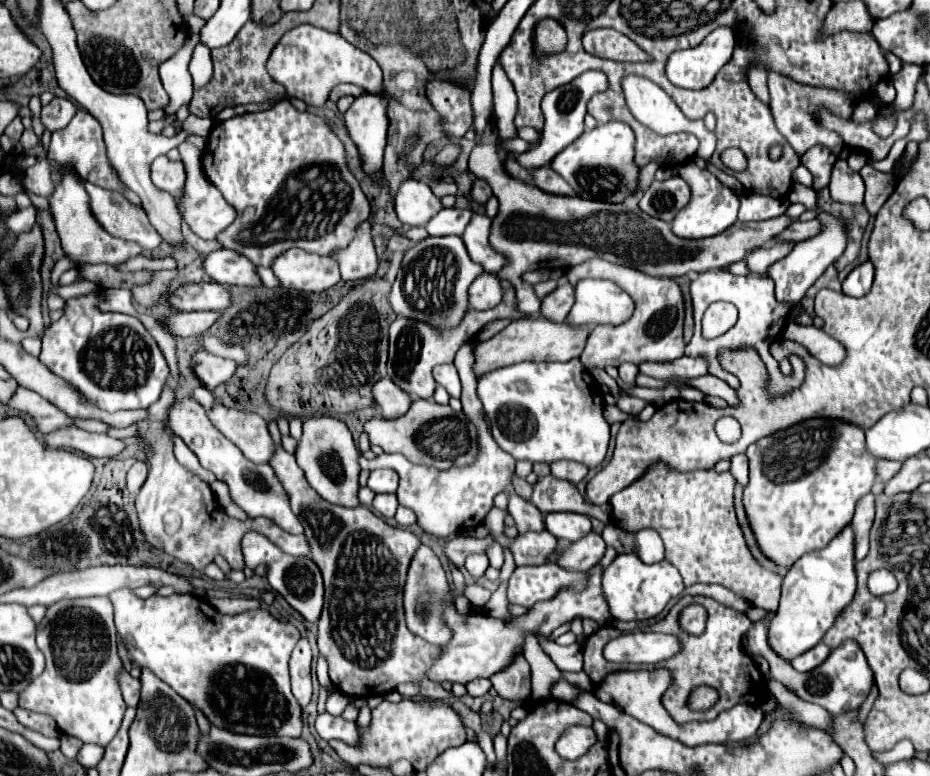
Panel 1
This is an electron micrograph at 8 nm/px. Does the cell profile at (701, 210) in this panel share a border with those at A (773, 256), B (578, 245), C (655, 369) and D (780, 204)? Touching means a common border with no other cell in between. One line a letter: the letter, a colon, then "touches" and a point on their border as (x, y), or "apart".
A: apart
B: touches (700, 237)
C: apart
D: touches (739, 207)

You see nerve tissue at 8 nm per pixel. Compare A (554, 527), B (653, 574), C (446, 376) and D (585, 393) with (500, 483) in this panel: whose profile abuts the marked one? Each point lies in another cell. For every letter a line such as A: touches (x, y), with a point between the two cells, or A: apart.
A: apart
B: apart
C: touches (459, 379)
D: touches (497, 443)

